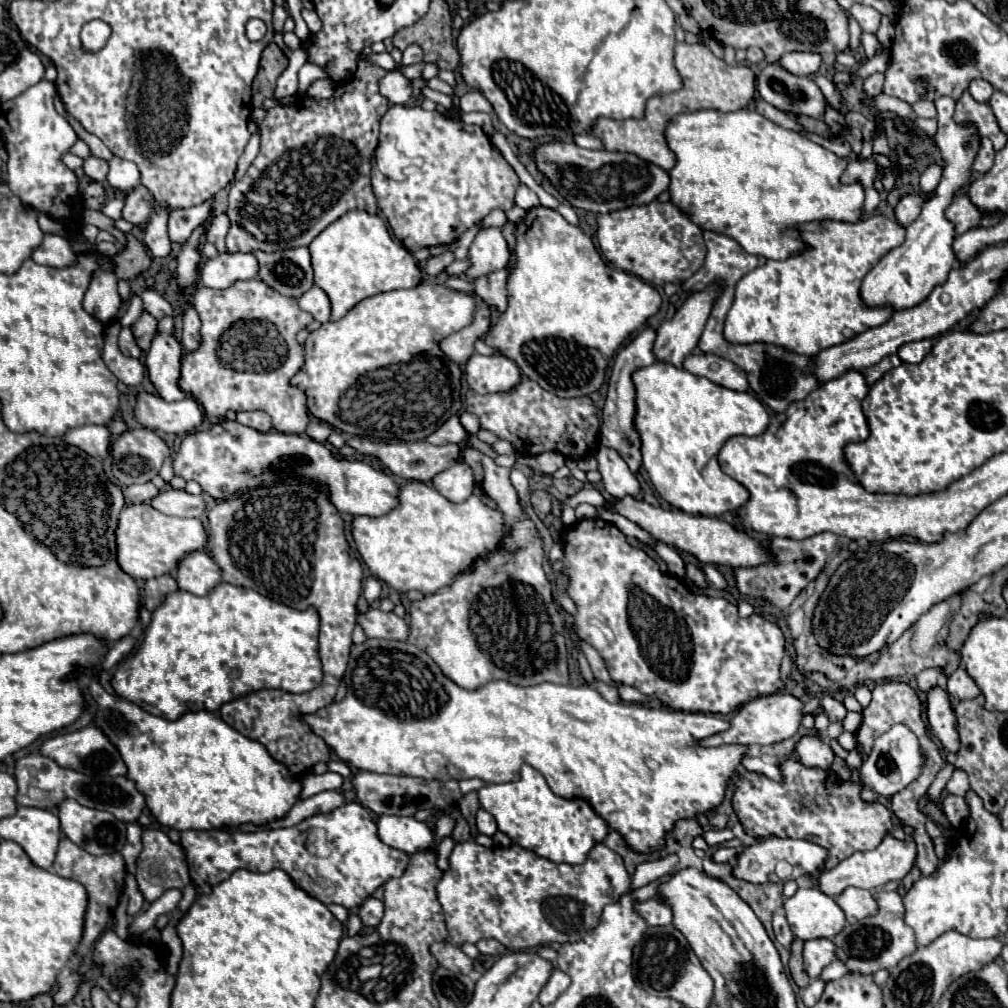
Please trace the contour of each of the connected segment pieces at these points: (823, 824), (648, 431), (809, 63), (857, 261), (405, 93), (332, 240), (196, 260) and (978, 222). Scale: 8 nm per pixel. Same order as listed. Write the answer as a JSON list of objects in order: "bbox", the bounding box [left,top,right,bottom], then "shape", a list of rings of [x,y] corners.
[{"bbox":[733,759,893,887],"shape":[[[785,759],[781,765],[783,781],[769,779],[763,773],[743,771],[735,781],[733,809],[747,835],[761,838],[775,835],[807,839],[827,849],[825,863],[809,875],[813,887],[819,885],[819,877],[831,871],[839,861],[847,859],[855,851],[863,851],[865,845],[879,845],[887,829],[893,827],[891,813],[881,803],[865,803],[859,797],[861,785],[843,781],[831,769],[807,767],[801,761]]]},{"bbox":[631,361,770,515],"shape":[[[655,361],[647,367],[637,369],[631,375],[631,381],[635,385],[635,429],[641,437],[641,453],[643,453],[643,467],[653,483],[653,487],[659,491],[659,495],[671,503],[673,507],[693,513],[693,515],[723,515],[727,511],[735,511],[741,507],[749,493],[747,489],[725,475],[717,463],[717,453],[721,445],[733,437],[733,435],[759,435],[767,429],[770,415],[765,405],[759,403],[759,399],[753,393],[739,393],[727,387],[721,387],[707,377],[697,377],[685,369],[679,369],[671,363]]]},{"bbox":[779,51,823,75],"shape":[[[795,51],[795,53],[785,53],[779,63],[795,73],[795,75],[813,75],[819,71],[823,57],[819,53],[805,53],[805,51]]]},{"bbox":[725,215,905,357],"shape":[[[873,215],[867,219],[859,219],[855,223],[824,220],[799,223],[795,227],[799,231],[801,241],[809,247],[807,251],[791,255],[785,261],[769,259],[765,265],[741,277],[739,283],[735,285],[735,299],[725,317],[725,339],[729,343],[735,343],[735,345],[769,343],[799,355],[813,357],[827,347],[847,341],[843,335],[845,329],[857,335],[871,327],[883,325],[893,315],[891,307],[879,307],[879,309],[863,307],[859,297],[859,287],[863,277],[879,263],[879,259],[885,253],[889,253],[893,247],[899,247],[905,241],[905,229],[895,219]]]},{"bbox":[379,71,413,103],"shape":[[[389,71],[381,81],[379,81],[379,93],[389,99],[389,103],[407,103],[411,93],[413,93],[413,85],[409,79],[405,79],[401,73]]]},{"bbox":[309,211,423,321],"shape":[[[367,211],[345,213],[339,221],[331,223],[313,239],[309,251],[315,271],[315,285],[327,293],[333,307],[331,321],[341,319],[365,297],[393,289],[413,289],[423,281],[413,255],[391,237],[379,215],[369,215]]]},{"bbox":[177,227,203,287],"shape":[[[197,227],[193,231],[193,235],[187,239],[187,243],[183,245],[179,257],[177,257],[177,279],[179,279],[179,287],[187,287],[195,283],[197,277],[197,267],[201,263],[201,255],[197,251],[199,239],[203,237],[203,227]]]},{"bbox":[945,195,999,235],"shape":[[[955,195],[951,205],[945,209],[945,217],[955,225],[955,233],[959,235],[973,227],[995,225],[999,221],[999,215],[983,217],[983,213],[969,201],[967,195]]]}]

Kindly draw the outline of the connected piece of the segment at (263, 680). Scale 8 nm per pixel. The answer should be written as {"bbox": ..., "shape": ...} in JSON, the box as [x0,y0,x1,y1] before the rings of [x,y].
{"bbox":[111,583,323,721],"shape":[[[219,583],[205,597],[179,589],[169,593],[163,603],[155,607],[141,647],[117,663],[111,685],[119,697],[169,721],[187,709],[217,711],[223,703],[265,687],[303,693],[315,689],[323,679],[317,655],[317,635],[319,615],[315,609],[287,609],[287,605],[279,605],[253,589],[243,589],[231,583]]]}

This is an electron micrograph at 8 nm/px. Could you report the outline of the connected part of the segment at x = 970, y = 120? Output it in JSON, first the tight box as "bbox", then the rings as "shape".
{"bbox":[953,93,1007,151],"shape":[[[963,93],[963,97],[955,105],[953,119],[957,125],[975,125],[977,135],[985,135],[993,141],[995,151],[1003,149],[1007,143],[1007,135],[999,129],[999,123],[987,103],[977,103],[969,93]]]}

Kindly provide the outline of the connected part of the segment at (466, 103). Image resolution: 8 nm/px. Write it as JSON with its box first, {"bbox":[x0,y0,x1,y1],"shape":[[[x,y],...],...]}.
{"bbox":[459,91,493,115],"shape":[[[469,91],[465,95],[459,97],[459,107],[463,113],[471,113],[471,111],[485,111],[489,115],[493,115],[491,103],[479,93],[479,91]]]}

